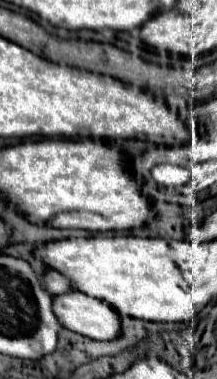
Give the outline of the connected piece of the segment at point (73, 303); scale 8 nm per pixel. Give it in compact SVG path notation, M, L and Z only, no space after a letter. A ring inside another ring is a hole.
M68 292L54 296L54 314L64 328L88 336L92 340L114 340L122 334L124 322L114 308L102 300L94 300L84 292Z

